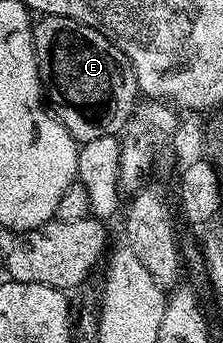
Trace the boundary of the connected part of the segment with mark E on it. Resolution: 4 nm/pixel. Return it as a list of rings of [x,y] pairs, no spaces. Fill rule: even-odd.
[[[41,16],[33,30],[33,49],[37,55],[37,71],[41,73],[44,95],[55,109],[57,119],[65,125],[78,145],[91,142],[91,138],[120,137],[124,133],[139,103],[139,89],[131,62],[123,50],[119,50],[119,46],[111,43],[97,28],[78,20],[66,16]]]

